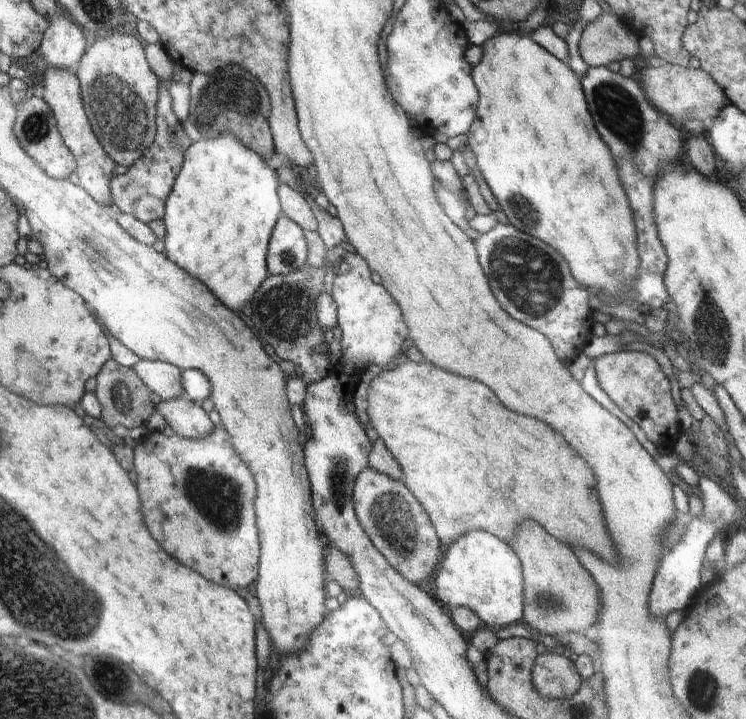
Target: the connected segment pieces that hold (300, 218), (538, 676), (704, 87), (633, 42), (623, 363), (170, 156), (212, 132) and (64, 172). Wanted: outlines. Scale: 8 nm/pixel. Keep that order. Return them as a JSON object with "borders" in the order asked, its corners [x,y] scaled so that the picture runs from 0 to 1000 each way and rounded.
{"borders":[[[[378,253],[373,257],[373,273],[378,298],[393,306],[406,321],[421,323],[425,318],[424,302],[408,273]]],[[[735,905],[718,914],[712,929],[712,950],[724,967],[757,974],[777,957],[780,943],[769,919]]],[[[879,85],[873,90],[854,102],[863,108],[866,131],[874,145],[879,145],[887,156],[898,159],[906,167],[936,167],[950,174],[961,159],[979,145],[968,121],[940,95],[932,96],[929,92],[916,93]]],[[[807,18],[779,47],[776,72],[791,93],[810,93],[823,83],[850,81],[858,75],[857,50],[831,28]]],[[[839,487],[804,494],[796,502],[804,540],[815,548],[818,556],[863,598],[874,618],[901,623],[914,605],[906,577],[910,559],[901,555],[899,533],[879,499],[863,488]]],[[[214,114],[208,164],[210,179],[204,200],[192,209],[192,214],[177,234],[173,234],[166,242],[151,246],[146,256],[151,284],[161,289],[161,295],[178,300],[193,312],[220,300],[223,277],[231,264],[236,245],[239,245],[247,223],[247,213],[257,200],[247,184],[245,172],[231,153],[231,138],[225,125],[225,115]]],[[[307,90],[286,104],[259,102],[253,122],[252,167],[265,178],[271,192],[292,192],[300,184],[308,184],[324,203],[342,211],[355,227],[365,220],[369,203],[361,177],[363,142],[358,125],[338,102],[318,90]]],[[[39,132],[27,146],[24,154],[24,192],[29,192],[29,203],[40,209],[43,220],[51,220],[72,248],[91,249],[91,245],[103,236],[103,221],[92,204],[88,203],[82,182],[76,175],[76,166],[71,153],[59,136]]]]}

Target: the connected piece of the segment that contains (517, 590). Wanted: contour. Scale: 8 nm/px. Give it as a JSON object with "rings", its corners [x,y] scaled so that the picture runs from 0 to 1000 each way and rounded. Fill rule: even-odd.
{"rings":[[[630,740],[619,748],[614,748],[614,754],[609,752],[605,758],[594,759],[592,784],[588,783],[584,790],[584,821],[579,818],[578,823],[587,837],[597,840],[602,846],[606,844],[627,844],[634,848],[647,865],[649,871],[664,873],[681,872],[686,868],[700,865],[702,851],[702,807],[700,807],[700,784],[694,779],[694,773],[689,771],[689,765],[651,743],[651,740]]]}

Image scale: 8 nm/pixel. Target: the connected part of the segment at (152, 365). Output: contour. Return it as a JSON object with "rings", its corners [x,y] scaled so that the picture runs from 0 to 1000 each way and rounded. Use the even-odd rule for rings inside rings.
{"rings":[[[189,499],[177,510],[196,533],[202,545],[209,545],[217,558],[247,549],[243,516],[237,509],[220,502]]]}

